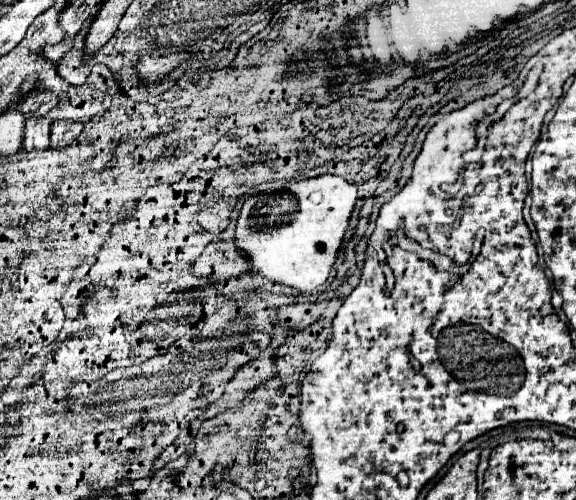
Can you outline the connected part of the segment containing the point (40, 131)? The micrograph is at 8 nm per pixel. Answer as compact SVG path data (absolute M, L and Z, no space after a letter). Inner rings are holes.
M32 118L24 126L24 150L48 150L50 148L50 122L48 118Z

